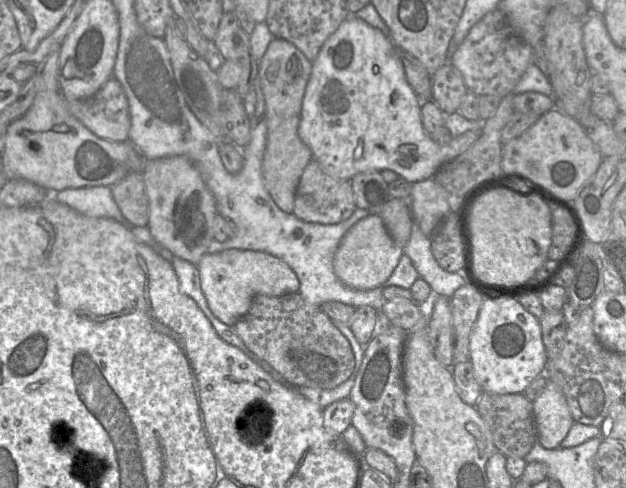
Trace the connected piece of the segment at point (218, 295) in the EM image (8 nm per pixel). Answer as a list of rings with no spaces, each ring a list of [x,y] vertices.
[[[229,249],[206,253],[197,267],[201,289],[210,310],[220,321],[230,326],[234,326],[246,314],[255,296],[282,296],[298,293],[300,289],[295,272],[285,262],[263,252]]]

